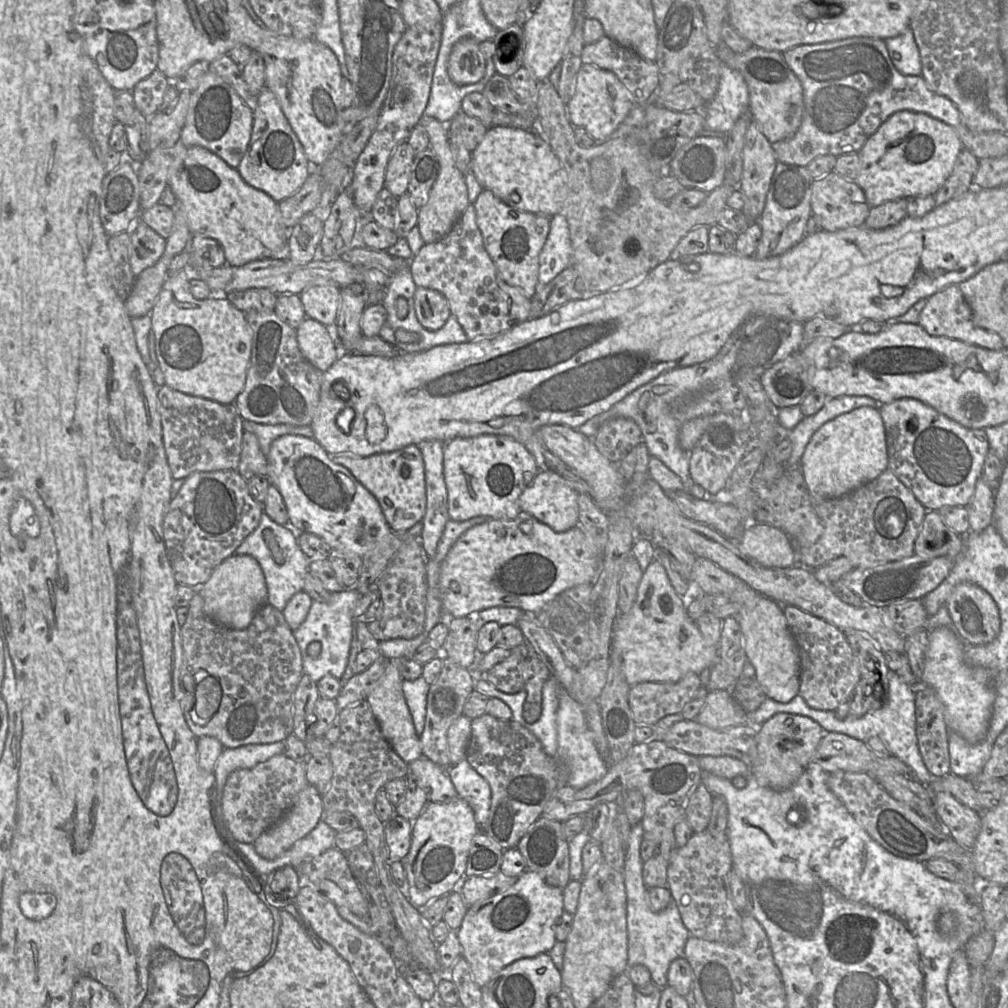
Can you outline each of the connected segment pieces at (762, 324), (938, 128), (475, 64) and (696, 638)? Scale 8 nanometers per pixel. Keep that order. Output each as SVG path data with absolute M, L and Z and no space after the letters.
M752 315L745 319L729 336L724 346L721 348L721 350L710 360L694 364L692 366L686 366L686 367L677 367L673 368L671 370L668 370L647 384L639 387L638 389L634 390L632 393L627 395L624 399L614 404L608 411L603 412L599 414L599 421L605 422L606 420L614 417L623 417L633 420L640 428L642 432L642 439L645 442L649 454L651 456L654 456L658 458L661 462L663 462L672 472L674 472L682 481L684 485L684 490L688 491L690 488L694 485L693 480L691 479L690 472L689 472L689 462L690 462L690 452L684 451L678 443L678 432L681 428L681 426L688 420L691 420L693 418L701 417L701 416L712 416L715 413L718 412L718 400L721 394L728 388L732 386L736 386L737 380L741 380L742 378L755 378L759 379L761 375L772 365L775 363L784 360L789 355L796 353L801 350L801 348L804 346L804 322L800 321L790 321L790 320L783 320L779 319L773 316L767 316L767 315Z
M899 111L892 114L857 152L859 172L853 181L863 190L870 209L897 199L935 195L950 176L962 149L956 131L948 124L925 113Z
M465 37L454 44L447 66L453 83L459 86L477 83L484 77L485 71L486 61L477 41Z
M652 560L647 568L644 570L640 582L637 588L637 595L636 599L631 607L631 609L624 614L619 614L615 620L613 625L613 632L612 632L612 639L611 639L611 658L616 659L619 662L619 666L622 672L625 675L625 678L630 686L640 683L640 682L677 682L686 676L688 673L695 673L699 676L699 674L706 668L711 668L715 663L719 661L719 645L710 645L707 641L703 638L702 634L700 633L698 627L696 626L695 622L688 616L687 611L685 609L684 603L675 592L674 588L672 587L666 570L662 566L660 562L657 560Z

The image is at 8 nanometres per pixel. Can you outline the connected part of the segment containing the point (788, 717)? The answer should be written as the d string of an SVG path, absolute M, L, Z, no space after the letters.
M777 713L760 725L757 734L757 758L749 767L761 786L782 791L793 786L808 764L826 731L813 719L790 713Z

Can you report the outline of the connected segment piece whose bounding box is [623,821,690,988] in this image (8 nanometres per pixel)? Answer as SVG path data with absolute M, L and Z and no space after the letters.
M641 821L632 826L625 854L623 873L627 896L627 966L628 968L638 964L646 966L651 973L652 982L663 988L668 985L669 965L674 959L684 956L685 944L690 933L682 922L680 911L673 898L662 911L652 910L648 896L649 888L645 885L642 875L644 862L640 855L640 846L643 833Z

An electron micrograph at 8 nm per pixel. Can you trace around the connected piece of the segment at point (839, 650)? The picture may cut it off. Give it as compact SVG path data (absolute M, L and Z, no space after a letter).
M783 605L783 614L799 649L800 696L813 709L835 711L850 698L861 679L856 658L843 631L795 606Z

